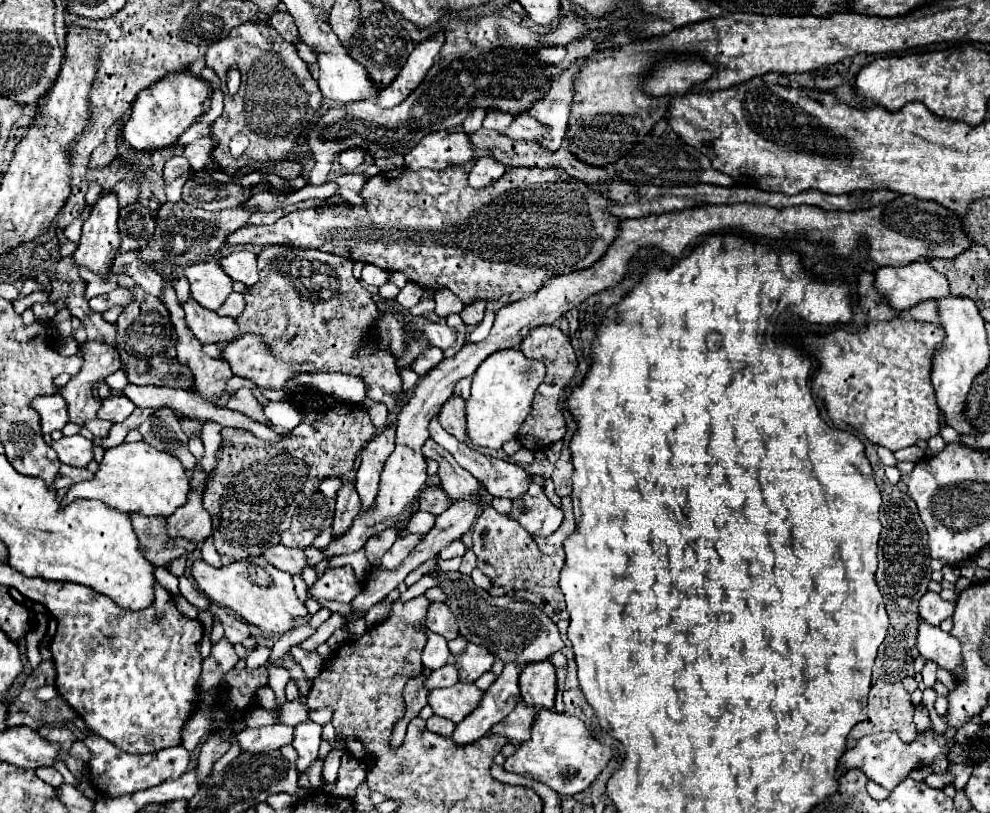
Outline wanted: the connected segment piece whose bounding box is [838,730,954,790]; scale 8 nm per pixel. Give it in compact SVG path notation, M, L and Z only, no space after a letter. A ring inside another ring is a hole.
M928 730L926 734L918 734L918 738L908 746L904 746L904 742L900 742L896 732L870 734L870 736L864 736L852 750L844 752L838 768L842 772L858 768L866 774L868 780L880 784L886 790L892 790L894 786L898 786L908 776L910 770L918 768L920 764L930 764L938 754L948 754L952 744L954 744L954 740L946 740L946 736L934 736L932 730Z

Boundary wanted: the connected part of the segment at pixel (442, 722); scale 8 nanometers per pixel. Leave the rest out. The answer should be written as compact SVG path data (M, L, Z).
M440 716L428 718L428 720L426 720L426 726L428 726L430 732L440 734L440 736L446 736L446 738L450 738L452 732L454 732L454 728L456 728L452 722L448 722L446 718L440 718Z

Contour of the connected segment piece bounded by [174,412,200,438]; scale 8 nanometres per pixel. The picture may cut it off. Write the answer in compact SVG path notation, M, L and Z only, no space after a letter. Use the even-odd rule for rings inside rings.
M174 412L180 420L180 428L186 432L188 438L200 438L200 422L194 420L194 418L188 418L188 416L182 416L180 412Z

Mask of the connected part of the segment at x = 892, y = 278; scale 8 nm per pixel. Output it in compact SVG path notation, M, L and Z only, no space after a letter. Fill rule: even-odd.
M914 262L902 268L884 266L876 272L876 290L884 294L892 308L904 312L924 300L948 296L948 280L928 262Z

